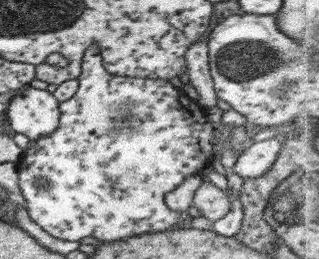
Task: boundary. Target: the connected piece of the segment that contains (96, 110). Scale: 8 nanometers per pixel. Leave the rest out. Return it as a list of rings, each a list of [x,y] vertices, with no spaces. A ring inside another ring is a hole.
[[[96,43],[88,46],[88,49],[84,52],[81,73],[77,80],[79,81],[79,88],[76,90],[76,93],[68,99],[68,101],[59,102],[60,119],[58,120],[60,120],[60,125],[58,125],[58,129],[56,129],[50,137],[38,139],[38,141],[34,142],[32,147],[23,152],[23,155],[18,161],[19,187],[22,196],[27,202],[27,215],[31,217],[31,220],[35,224],[38,224],[55,239],[80,242],[80,240],[86,237],[93,237],[104,243],[104,241],[116,241],[116,239],[132,237],[132,235],[136,235],[136,233],[166,231],[166,229],[175,230],[176,227],[189,227],[190,223],[192,223],[192,215],[189,215],[189,211],[172,211],[172,209],[168,209],[164,202],[165,195],[174,191],[177,186],[184,183],[188,177],[197,174],[200,175],[200,171],[202,171],[204,167],[208,167],[208,163],[212,163],[212,159],[214,159],[216,155],[222,156],[228,149],[243,152],[253,144],[252,138],[246,132],[246,125],[230,124],[227,125],[230,127],[228,139],[222,143],[222,146],[218,146],[218,143],[220,143],[220,133],[216,133],[216,131],[218,131],[218,125],[216,125],[216,123],[208,117],[206,111],[204,111],[198,103],[194,102],[192,98],[187,96],[184,91],[176,88],[170,80],[110,74],[103,66],[100,46]],[[37,180],[43,181],[47,189],[37,187]]]

